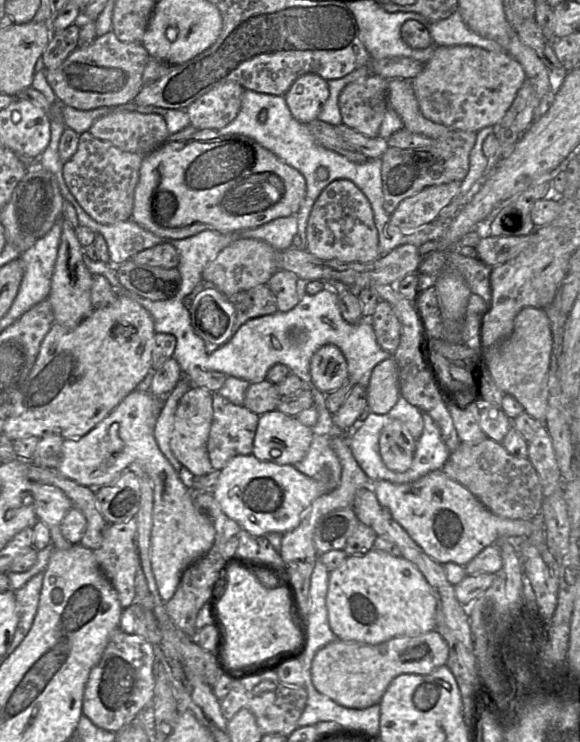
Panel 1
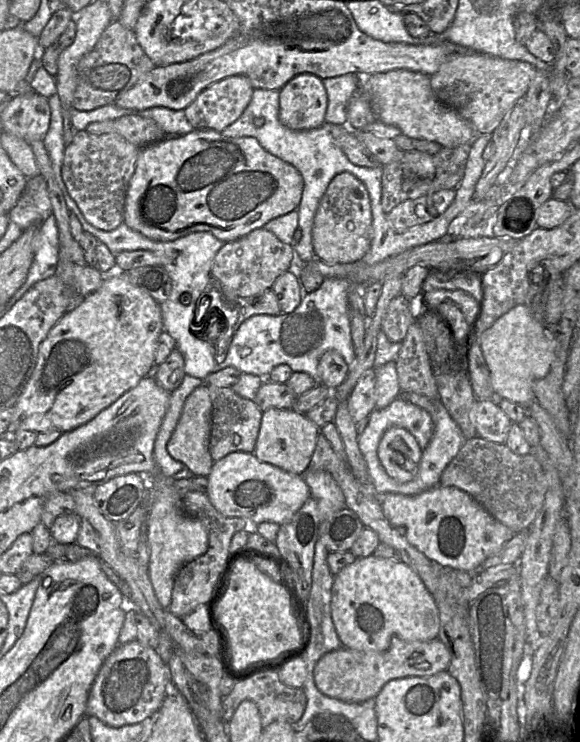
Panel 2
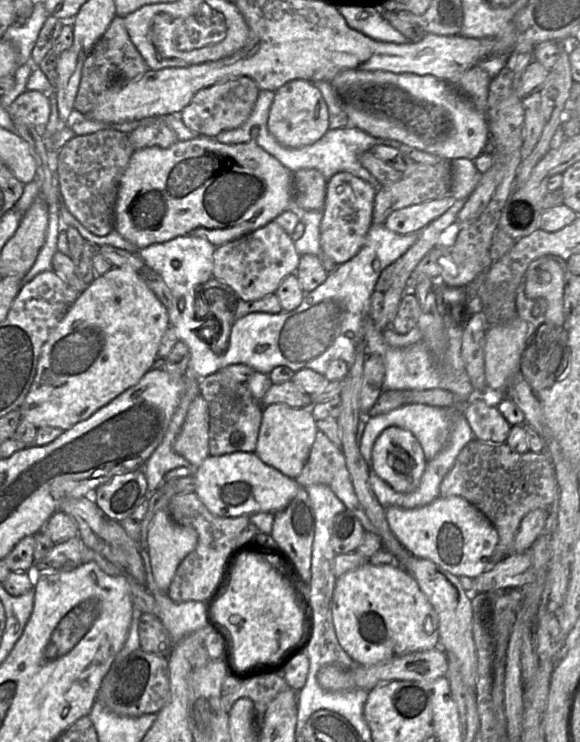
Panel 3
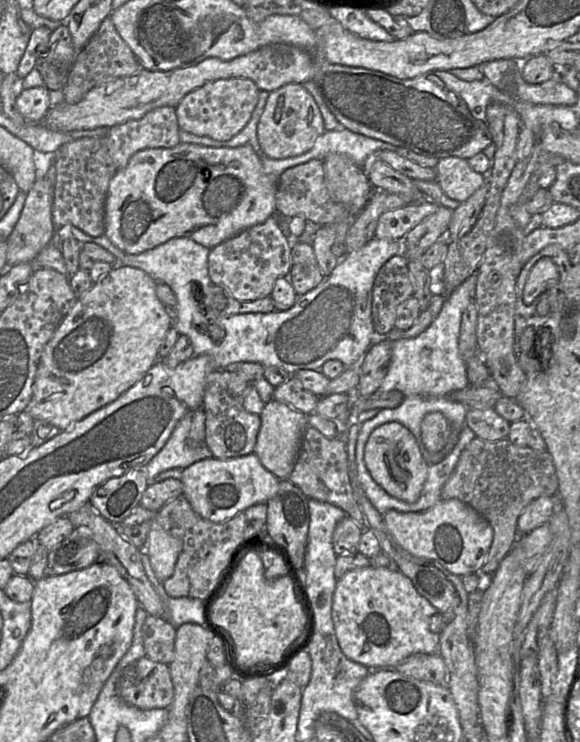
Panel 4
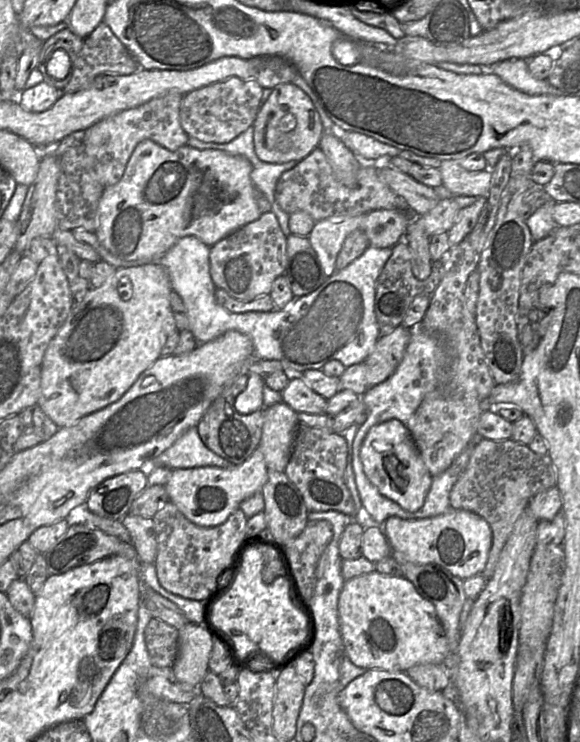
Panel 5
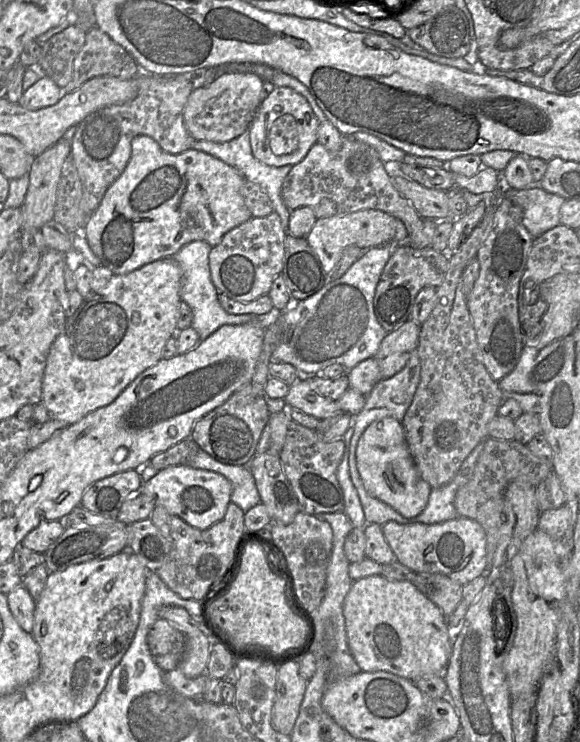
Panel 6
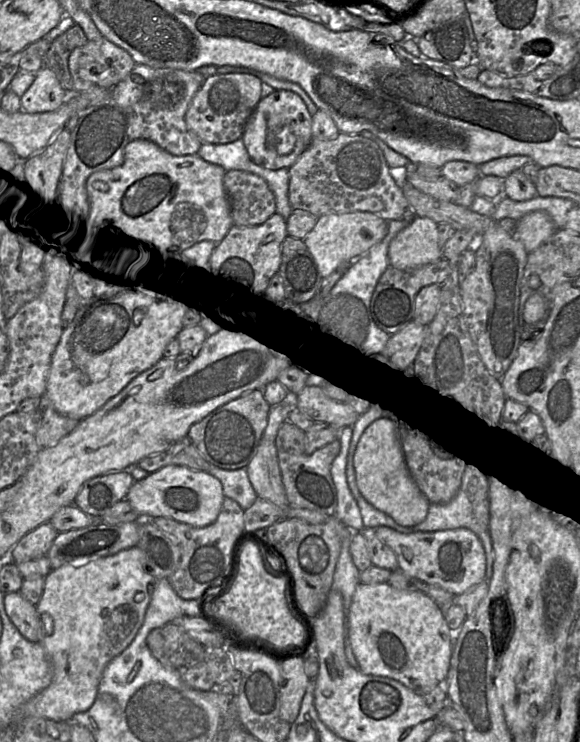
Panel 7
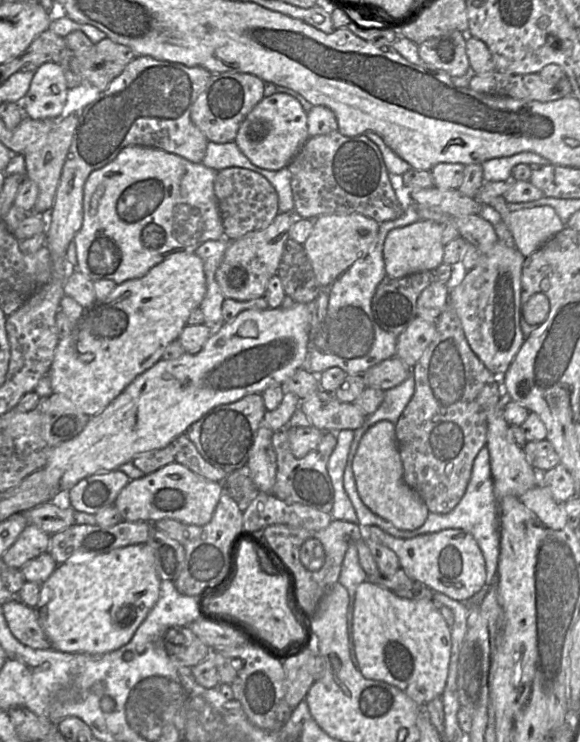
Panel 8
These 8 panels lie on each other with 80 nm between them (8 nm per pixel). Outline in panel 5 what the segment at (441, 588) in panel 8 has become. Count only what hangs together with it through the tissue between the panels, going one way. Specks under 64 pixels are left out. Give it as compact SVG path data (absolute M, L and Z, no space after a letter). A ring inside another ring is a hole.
M453 508L438 516L423 519L391 516L382 524L382 530L392 552L399 552L406 560L416 564L440 565L462 580L482 574L492 545L492 530L483 517Z

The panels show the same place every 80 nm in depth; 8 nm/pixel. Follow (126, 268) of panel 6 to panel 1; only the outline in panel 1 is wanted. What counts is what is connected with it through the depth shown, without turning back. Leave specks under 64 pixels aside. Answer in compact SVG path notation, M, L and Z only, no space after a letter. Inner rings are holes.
M203 129L186 139L168 140L144 156L131 219L160 237L183 239L204 230L235 232L295 215L305 196L303 175L253 138Z

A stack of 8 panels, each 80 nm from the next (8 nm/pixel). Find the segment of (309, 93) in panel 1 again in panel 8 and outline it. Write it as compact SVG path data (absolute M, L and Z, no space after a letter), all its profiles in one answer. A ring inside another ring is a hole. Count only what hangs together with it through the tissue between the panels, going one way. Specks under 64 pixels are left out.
M276 92L263 99L241 123L234 142L254 165L267 170L287 167L309 139L307 113L299 101L285 93Z

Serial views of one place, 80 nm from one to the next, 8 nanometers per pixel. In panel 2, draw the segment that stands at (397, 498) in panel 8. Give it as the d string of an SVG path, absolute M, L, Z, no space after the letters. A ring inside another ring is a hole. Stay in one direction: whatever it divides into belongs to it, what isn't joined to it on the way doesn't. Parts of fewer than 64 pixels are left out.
M404 428L388 429L379 442L377 454L388 476L399 483L413 480L419 471L422 449Z

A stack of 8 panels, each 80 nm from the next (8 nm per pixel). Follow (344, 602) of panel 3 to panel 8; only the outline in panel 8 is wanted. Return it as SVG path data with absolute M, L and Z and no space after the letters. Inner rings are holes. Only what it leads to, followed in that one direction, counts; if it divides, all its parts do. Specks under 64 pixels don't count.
M366 579L355 592L352 627L359 671L364 678L395 686L422 708L442 695L448 676L452 640L451 631L432 599L400 598L393 591Z

